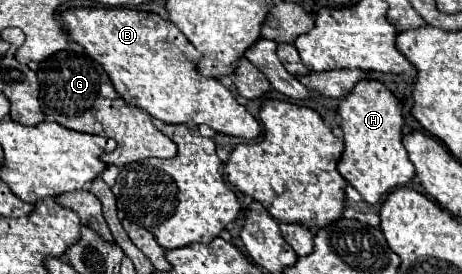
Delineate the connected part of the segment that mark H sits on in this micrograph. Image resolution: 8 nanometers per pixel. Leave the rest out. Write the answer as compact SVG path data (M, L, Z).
M361 81L349 97L339 103L341 129L345 151L337 165L343 179L353 185L367 203L375 205L381 197L397 187L407 185L415 167L407 157L407 151L401 143L403 139L403 105L401 101L381 83L381 81Z

